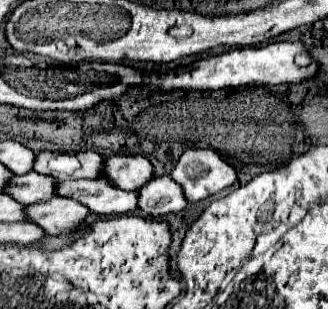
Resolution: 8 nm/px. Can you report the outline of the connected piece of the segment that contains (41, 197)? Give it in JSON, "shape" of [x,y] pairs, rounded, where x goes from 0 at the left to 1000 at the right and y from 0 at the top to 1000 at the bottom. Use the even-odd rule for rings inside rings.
{"shape":[[[95,553],[82,566],[46,573],[46,586],[34,586],[34,612],[21,612],[21,625],[34,638],[46,638],[52,650],[101,663],[101,657],[155,650],[162,638],[174,638],[174,599],[168,592],[174,592],[168,573]]]}

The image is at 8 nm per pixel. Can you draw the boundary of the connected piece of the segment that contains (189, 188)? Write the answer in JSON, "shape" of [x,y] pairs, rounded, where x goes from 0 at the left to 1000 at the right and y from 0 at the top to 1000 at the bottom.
{"shape":[[[570,482],[521,573],[558,599],[576,650],[607,650],[704,605],[723,586],[723,553],[649,482]]]}

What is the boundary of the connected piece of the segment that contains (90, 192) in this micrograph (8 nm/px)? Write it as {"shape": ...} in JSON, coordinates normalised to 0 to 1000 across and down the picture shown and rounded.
{"shape":[[[326,573],[180,586],[180,631],[247,650],[296,696],[357,696],[418,676],[424,625],[351,605]]]}

